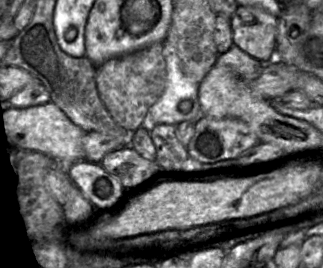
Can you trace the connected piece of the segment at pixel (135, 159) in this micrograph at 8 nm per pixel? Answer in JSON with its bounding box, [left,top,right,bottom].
[100,146,159,188]

